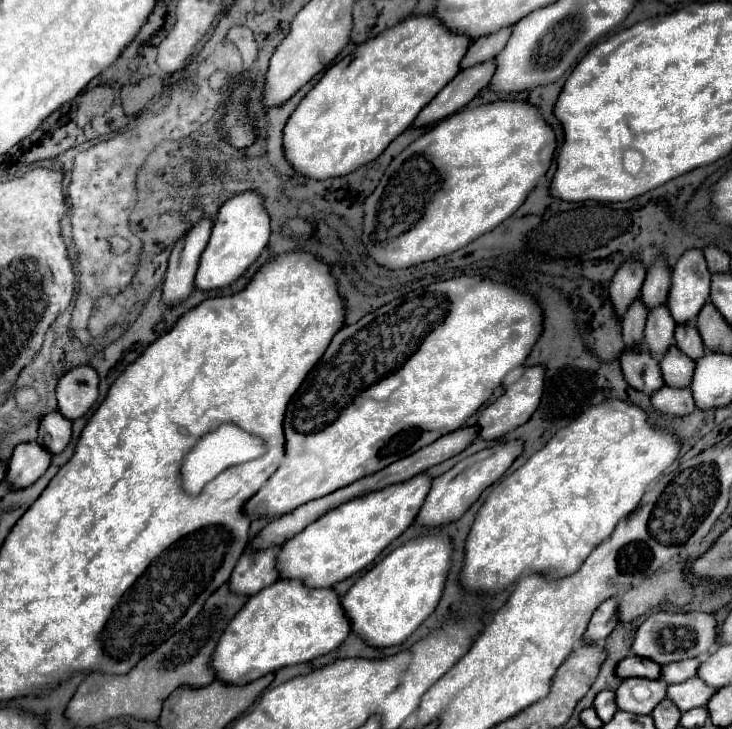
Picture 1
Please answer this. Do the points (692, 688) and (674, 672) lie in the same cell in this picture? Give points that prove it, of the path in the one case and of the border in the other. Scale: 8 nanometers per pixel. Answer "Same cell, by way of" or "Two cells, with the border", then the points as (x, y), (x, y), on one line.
Two cells, with the border (668, 684), (683, 683), (683, 681), (691, 679), (691, 677), (698, 676)

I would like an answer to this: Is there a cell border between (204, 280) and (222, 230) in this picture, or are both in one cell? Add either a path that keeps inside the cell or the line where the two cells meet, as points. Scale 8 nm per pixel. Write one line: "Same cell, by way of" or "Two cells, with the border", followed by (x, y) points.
Same cell, by way of (210, 254)

